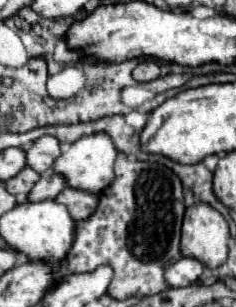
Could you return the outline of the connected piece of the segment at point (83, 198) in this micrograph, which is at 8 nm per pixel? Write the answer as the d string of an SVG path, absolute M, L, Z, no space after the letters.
M65 187L57 195L57 201L67 205L69 213L75 221L81 221L81 219L87 219L89 215L95 213L95 207L99 205L99 195L89 193L89 191L81 191L81 189L73 189L73 187Z

